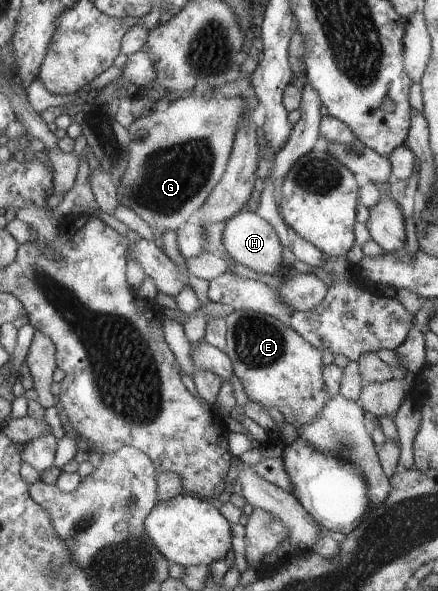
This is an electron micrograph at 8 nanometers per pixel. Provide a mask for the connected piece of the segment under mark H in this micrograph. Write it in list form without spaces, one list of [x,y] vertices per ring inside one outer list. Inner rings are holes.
[[[240,211],[229,220],[225,221],[224,225],[224,254],[230,255],[236,263],[240,263],[248,269],[252,269],[257,273],[283,274],[287,269],[284,263],[282,243],[278,241],[276,231],[272,229],[272,225],[264,219],[260,219],[256,212],[248,213]]]

